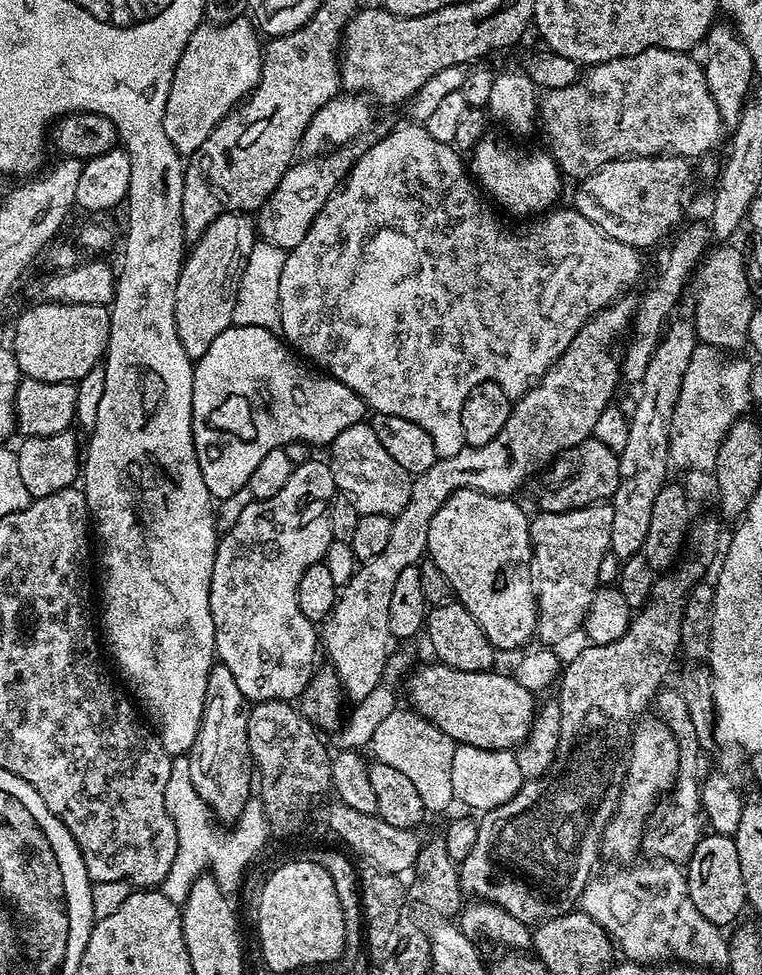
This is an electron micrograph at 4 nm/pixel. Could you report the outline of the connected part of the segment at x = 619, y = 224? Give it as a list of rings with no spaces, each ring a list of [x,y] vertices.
[[[630,156],[627,160],[615,160],[602,166],[594,174],[583,177],[577,183],[580,185],[577,186],[571,203],[576,212],[586,218],[586,222],[598,226],[598,230],[614,238],[614,242],[622,242],[637,250],[652,248],[685,219],[684,207],[692,200],[692,168],[688,164],[691,163],[682,156]]]

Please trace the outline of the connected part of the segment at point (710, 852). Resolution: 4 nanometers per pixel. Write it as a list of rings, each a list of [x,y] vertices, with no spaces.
[[[704,834],[686,863],[686,875],[690,902],[694,902],[702,918],[721,926],[735,925],[741,919],[740,911],[745,911],[746,901],[742,866],[738,863],[738,846],[733,837]]]

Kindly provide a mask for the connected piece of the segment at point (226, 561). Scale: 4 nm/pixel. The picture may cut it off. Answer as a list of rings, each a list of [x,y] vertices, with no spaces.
[[[313,458],[293,467],[290,482],[286,482],[286,486],[282,486],[282,490],[278,490],[278,494],[274,494],[274,498],[253,500],[251,504],[248,504],[246,510],[242,510],[242,514],[238,514],[238,522],[234,522],[234,526],[230,531],[219,537],[216,545],[216,557],[214,558],[214,574],[210,578],[210,618],[214,618],[216,656],[219,663],[224,664],[226,670],[230,670],[230,674],[234,674],[234,682],[238,682],[238,690],[242,690],[242,694],[250,702],[259,702],[261,700],[295,701],[306,690],[314,669],[317,667],[318,628],[317,625],[310,622],[310,618],[306,618],[306,614],[302,614],[301,608],[298,607],[298,582],[302,578],[302,574],[306,574],[306,570],[310,570],[310,566],[321,563],[325,559],[327,548],[331,546],[333,538],[330,530],[328,505],[331,504],[332,497],[337,495],[337,492],[338,489],[335,484],[334,474],[331,473],[329,461],[324,458],[322,460]]]

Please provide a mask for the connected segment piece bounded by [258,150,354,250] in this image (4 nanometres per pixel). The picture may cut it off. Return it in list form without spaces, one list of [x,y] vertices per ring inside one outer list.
[[[340,150],[323,158],[304,158],[293,163],[286,174],[282,174],[282,182],[278,182],[274,194],[270,194],[268,201],[258,210],[259,239],[265,244],[273,244],[285,250],[298,246],[298,242],[306,238],[306,230],[322,206],[326,206],[332,193],[340,187],[352,169],[353,163],[353,153],[348,153],[348,150]]]

